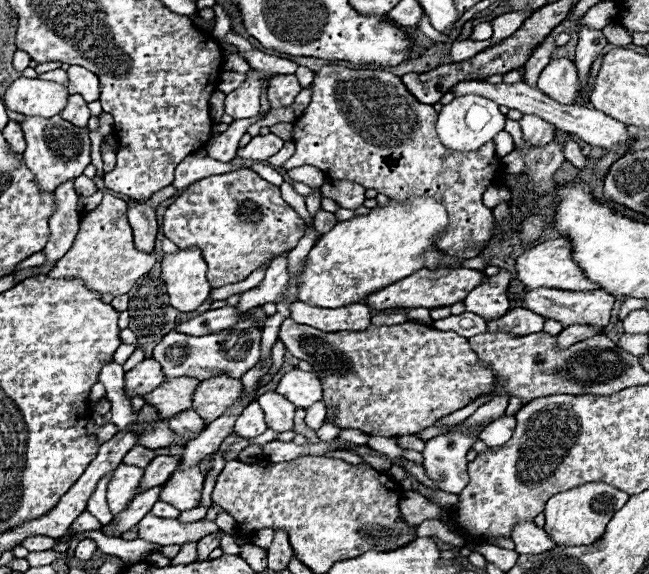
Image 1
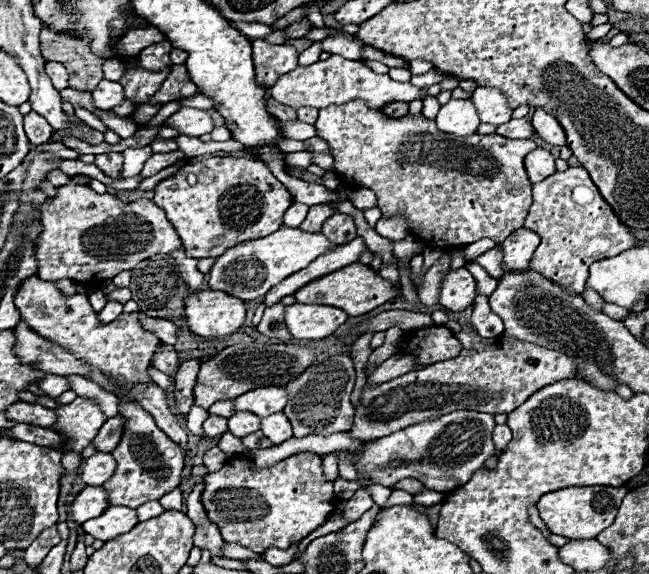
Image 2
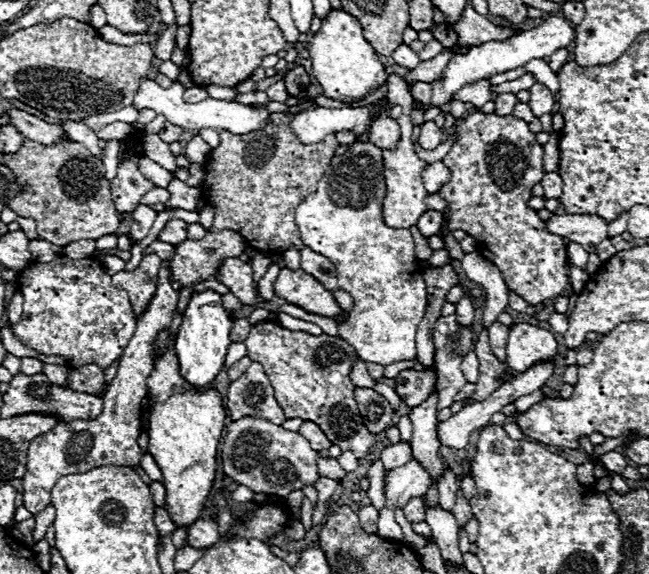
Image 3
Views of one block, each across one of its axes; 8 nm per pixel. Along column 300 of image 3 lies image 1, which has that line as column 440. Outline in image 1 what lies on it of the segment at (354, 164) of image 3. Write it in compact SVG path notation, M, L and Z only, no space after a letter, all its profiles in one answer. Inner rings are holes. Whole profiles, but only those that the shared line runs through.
M422 196L412 202L390 200L386 206L370 208L366 216L338 222L310 250L298 284L298 296L302 302L318 308L358 304L366 294L374 294L424 268L426 250L436 246L436 236L444 234L446 226L446 208L434 198Z

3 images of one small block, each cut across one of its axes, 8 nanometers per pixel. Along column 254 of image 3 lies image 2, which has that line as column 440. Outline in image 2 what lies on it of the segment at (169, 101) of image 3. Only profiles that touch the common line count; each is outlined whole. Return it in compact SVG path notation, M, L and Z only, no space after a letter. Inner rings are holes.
M450 100L440 106L436 116L438 130L454 136L472 136L480 126L480 116L470 100Z

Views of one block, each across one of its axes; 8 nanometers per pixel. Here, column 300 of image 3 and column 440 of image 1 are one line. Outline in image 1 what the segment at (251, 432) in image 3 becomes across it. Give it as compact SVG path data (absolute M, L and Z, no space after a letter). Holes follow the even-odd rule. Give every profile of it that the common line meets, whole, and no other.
M454 430L452 434L442 434L438 438L432 438L426 442L426 448L422 452L424 456L424 470L426 474L440 486L440 490L450 494L460 494L468 486L468 472L466 472L466 452L478 438L462 434Z

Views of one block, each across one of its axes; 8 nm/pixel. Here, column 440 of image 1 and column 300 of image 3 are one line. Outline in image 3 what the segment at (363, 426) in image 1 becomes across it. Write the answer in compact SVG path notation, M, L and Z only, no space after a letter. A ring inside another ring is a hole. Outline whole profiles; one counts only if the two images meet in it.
M272 320L254 324L250 328L248 338L244 340L248 358L262 364L264 372L268 374L268 380L274 386L274 396L284 406L286 418L302 418L316 422L328 440L340 450L350 450L356 458L364 458L370 450L370 446L376 442L376 436L368 432L364 426L364 420L360 418L358 404L352 396L354 384L350 382L350 370L356 356L356 350L334 336L322 334L312 336L298 330L286 330L278 326ZM332 372L338 372L342 376L340 384L330 384L328 378Z

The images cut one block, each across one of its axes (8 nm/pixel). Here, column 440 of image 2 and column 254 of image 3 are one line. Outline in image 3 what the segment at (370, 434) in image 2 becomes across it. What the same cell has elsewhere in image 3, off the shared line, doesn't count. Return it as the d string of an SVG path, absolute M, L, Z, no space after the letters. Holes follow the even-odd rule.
M258 362L230 384L226 394L228 418L236 420L244 414L256 414L256 418L268 418L278 426L284 424L286 416L282 406L274 398L274 388Z

